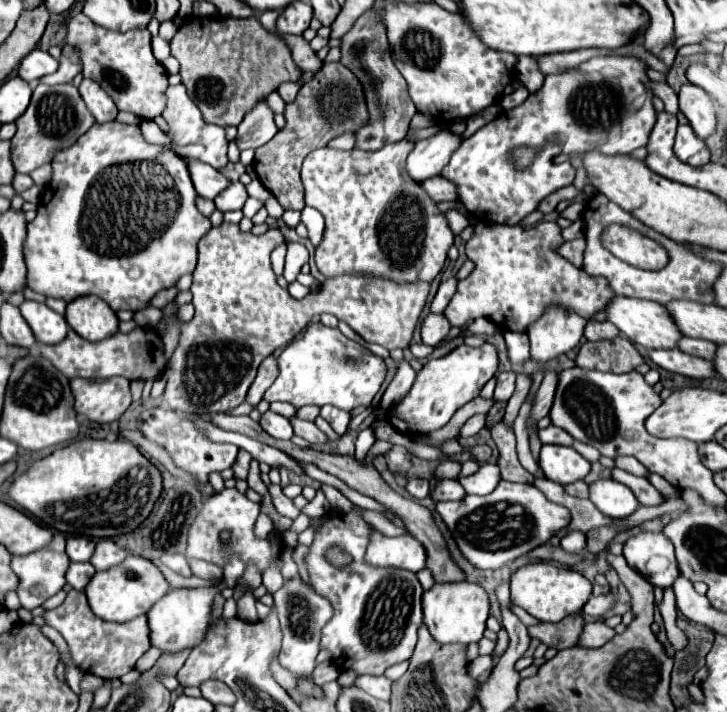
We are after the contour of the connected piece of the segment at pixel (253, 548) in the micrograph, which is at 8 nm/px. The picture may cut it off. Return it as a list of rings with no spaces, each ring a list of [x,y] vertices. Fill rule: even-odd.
[[[236,488],[232,490],[222,490],[218,494],[212,496],[204,496],[202,500],[202,508],[200,508],[200,516],[196,516],[196,520],[192,522],[192,528],[188,530],[188,548],[186,548],[186,558],[188,560],[204,560],[204,562],[212,562],[218,568],[224,568],[230,560],[230,556],[238,556],[244,564],[252,562],[260,574],[266,572],[266,568],[270,568],[272,564],[276,564],[278,568],[282,568],[282,554],[274,550],[274,544],[270,542],[270,538],[258,538],[254,534],[254,524],[256,518],[260,514],[260,504],[248,500],[244,494],[240,494]],[[228,530],[230,532],[230,540],[222,542],[220,540],[220,532]]]

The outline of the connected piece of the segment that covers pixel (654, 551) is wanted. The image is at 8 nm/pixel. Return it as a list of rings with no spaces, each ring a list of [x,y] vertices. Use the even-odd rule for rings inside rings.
[[[640,532],[634,534],[626,540],[624,544],[624,558],[628,560],[628,564],[640,572],[650,584],[654,586],[672,586],[674,580],[678,578],[678,564],[676,564],[676,554],[672,548],[672,542],[662,534],[662,532]]]

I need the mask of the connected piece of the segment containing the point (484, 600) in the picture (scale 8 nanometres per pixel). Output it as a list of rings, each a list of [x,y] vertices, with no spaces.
[[[470,582],[454,584],[434,584],[422,594],[424,624],[428,626],[432,638],[440,644],[472,644],[478,642],[486,630],[488,620],[488,596],[482,586]]]

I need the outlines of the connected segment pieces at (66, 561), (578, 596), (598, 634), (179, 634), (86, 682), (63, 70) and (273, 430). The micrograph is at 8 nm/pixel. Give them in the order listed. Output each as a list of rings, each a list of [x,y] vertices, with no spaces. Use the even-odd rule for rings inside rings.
[[[56,534],[46,548],[42,548],[38,552],[32,552],[28,556],[14,556],[12,558],[10,568],[14,570],[14,574],[20,580],[16,592],[18,592],[18,598],[20,598],[22,608],[32,610],[32,608],[40,606],[44,600],[48,600],[50,596],[54,596],[56,592],[60,592],[64,588],[64,584],[66,584],[64,574],[66,574],[66,570],[70,566],[70,558],[66,556],[66,548],[64,546],[66,546],[64,536],[62,534]]]
[[[534,562],[522,566],[510,578],[510,598],[514,604],[522,606],[528,614],[540,622],[560,622],[570,614],[582,610],[582,606],[592,596],[592,582],[586,580],[580,572],[560,566],[554,562]]]
[[[590,622],[584,626],[584,632],[580,634],[578,644],[586,646],[586,648],[598,648],[604,642],[608,642],[616,632],[612,628],[608,628],[604,622]]]
[[[174,588],[162,600],[158,600],[148,610],[148,626],[150,626],[150,642],[152,646],[176,654],[182,650],[192,650],[200,644],[212,624],[212,602],[218,594],[218,588]]]
[[[84,674],[84,678],[82,678],[82,682],[80,682],[80,688],[84,690],[84,692],[96,692],[98,688],[102,688],[106,684],[106,680],[104,678],[98,678],[98,676],[92,676],[92,674]]]
[[[64,44],[62,56],[60,56],[60,68],[54,74],[48,74],[48,76],[40,78],[40,84],[68,84],[80,72],[82,72],[82,64],[80,64],[78,50]]]
[[[268,410],[266,414],[262,414],[260,426],[262,426],[270,436],[280,438],[280,440],[290,440],[290,438],[294,436],[294,430],[292,430],[288,418],[284,418],[284,416],[280,416],[280,414],[272,412],[272,410]]]

